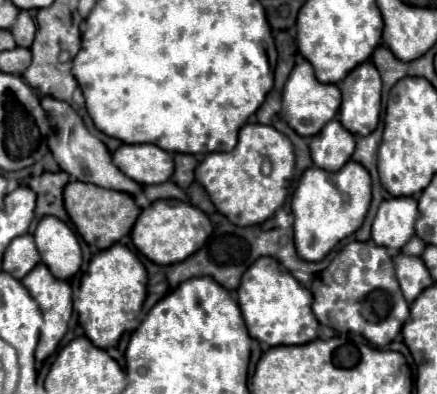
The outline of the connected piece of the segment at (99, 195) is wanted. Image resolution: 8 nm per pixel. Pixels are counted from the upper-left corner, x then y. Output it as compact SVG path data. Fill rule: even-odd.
M78 180L66 184L64 206L66 206L76 230L82 234L82 238L90 246L96 246L100 250L110 248L112 244L122 240L132 230L132 226L140 214L140 208L136 206L136 202L130 194L98 188L96 184L86 184L86 182L78 182Z

